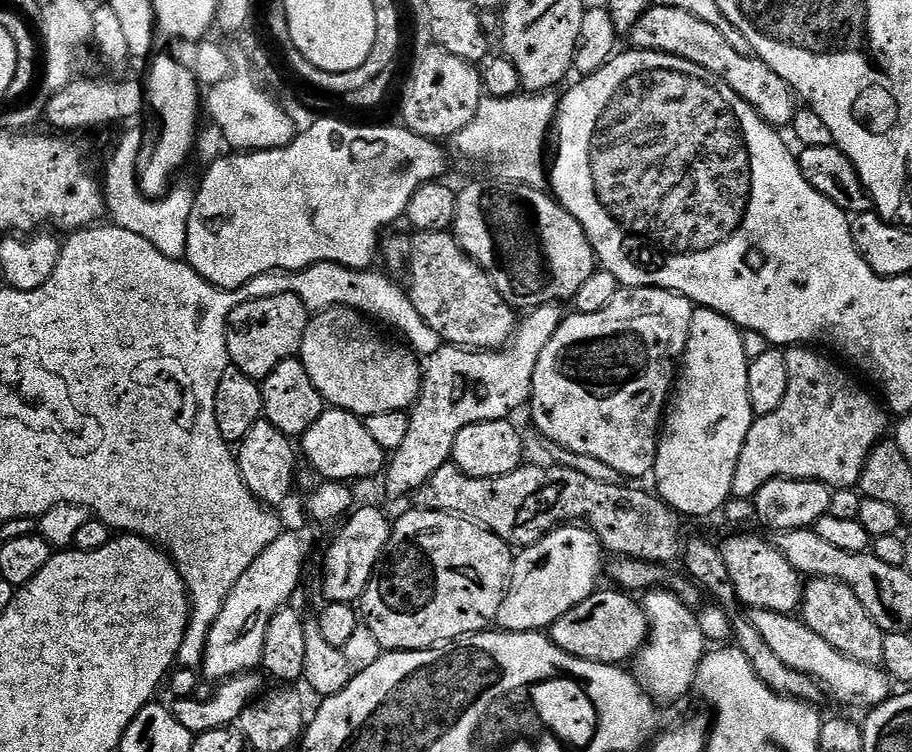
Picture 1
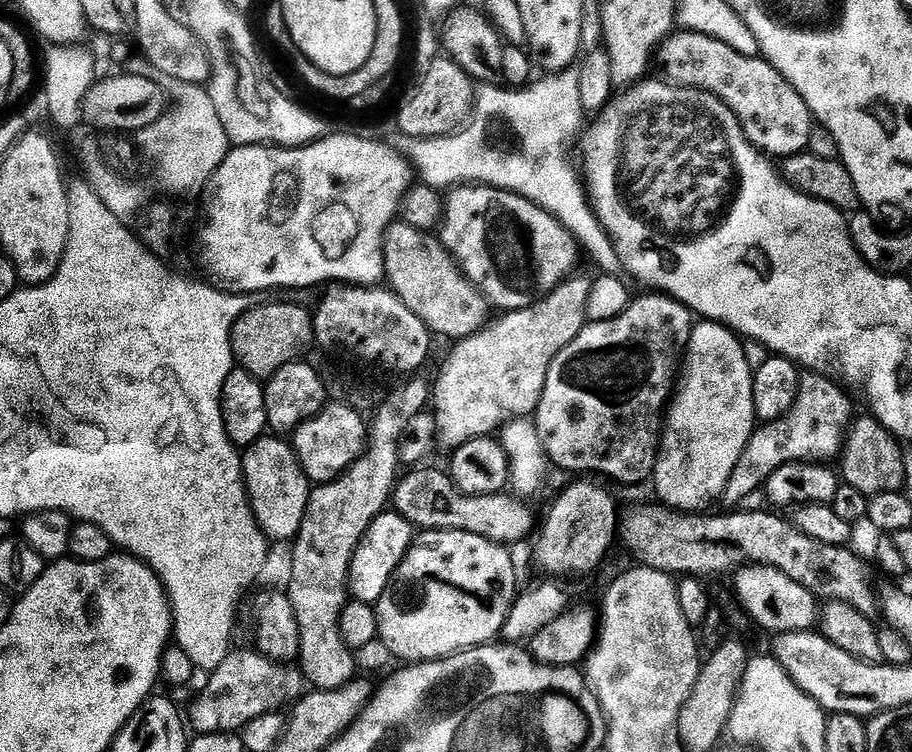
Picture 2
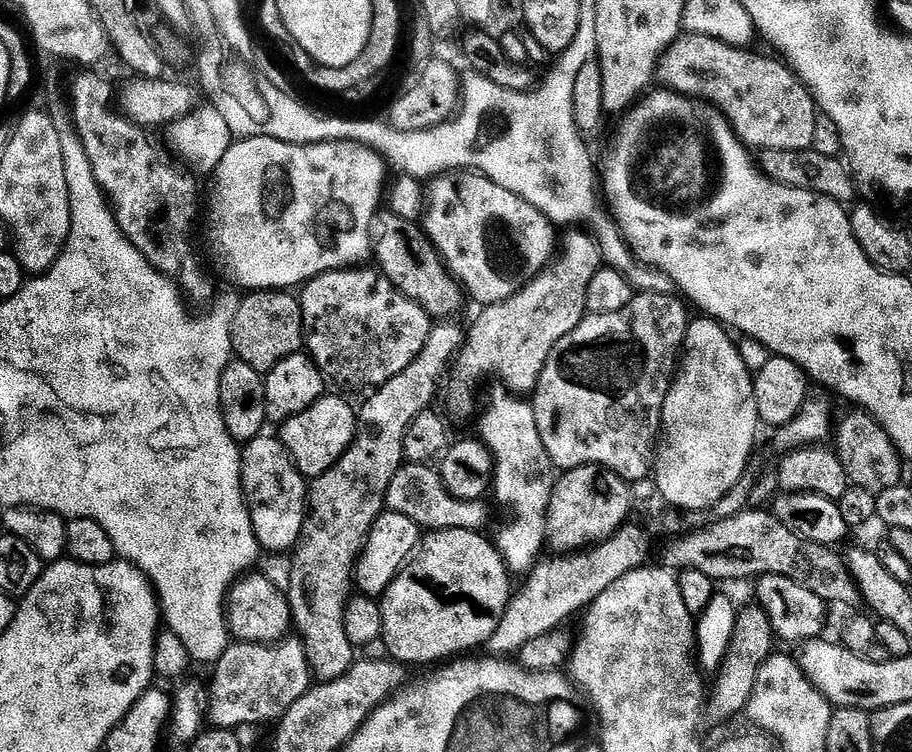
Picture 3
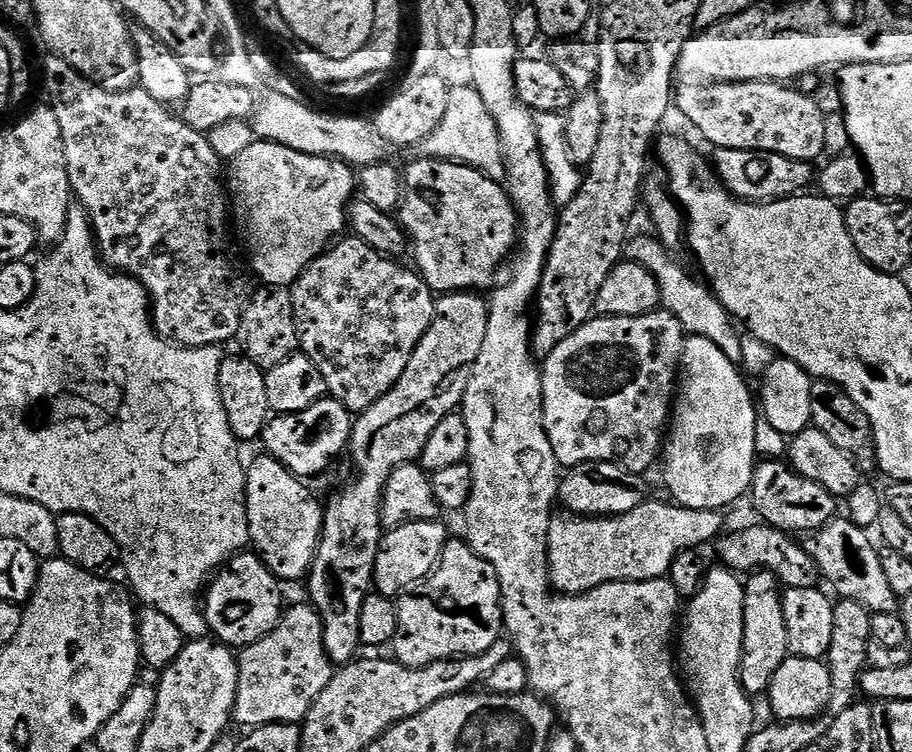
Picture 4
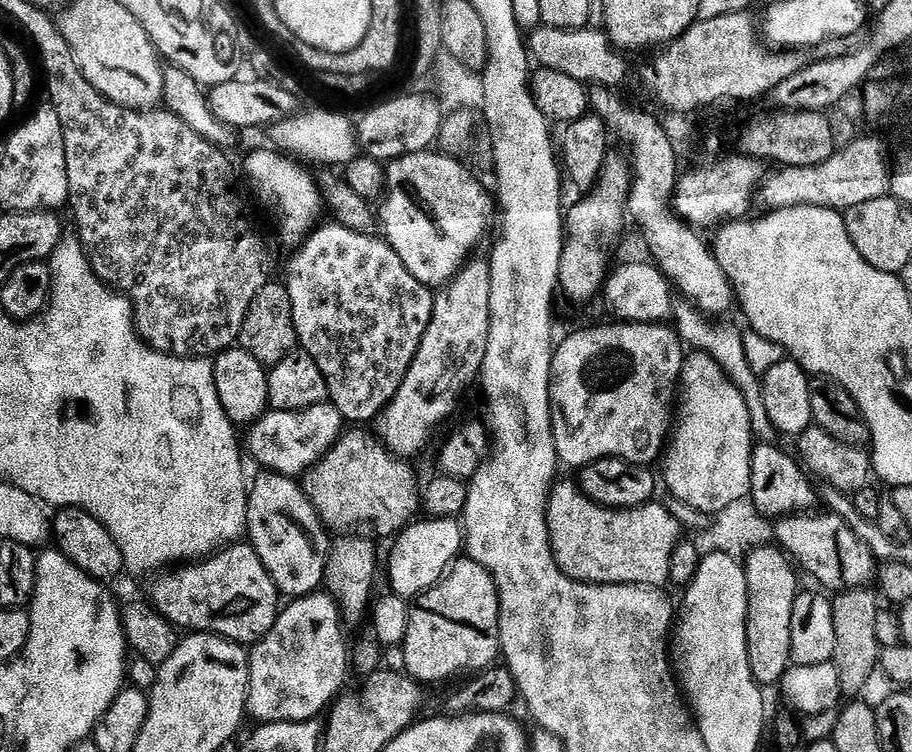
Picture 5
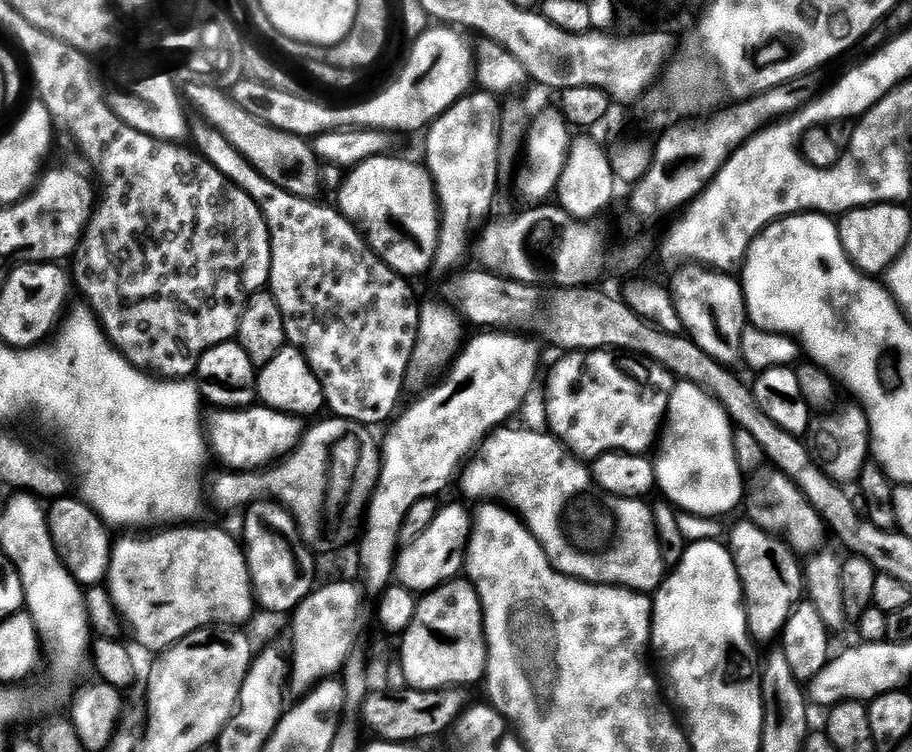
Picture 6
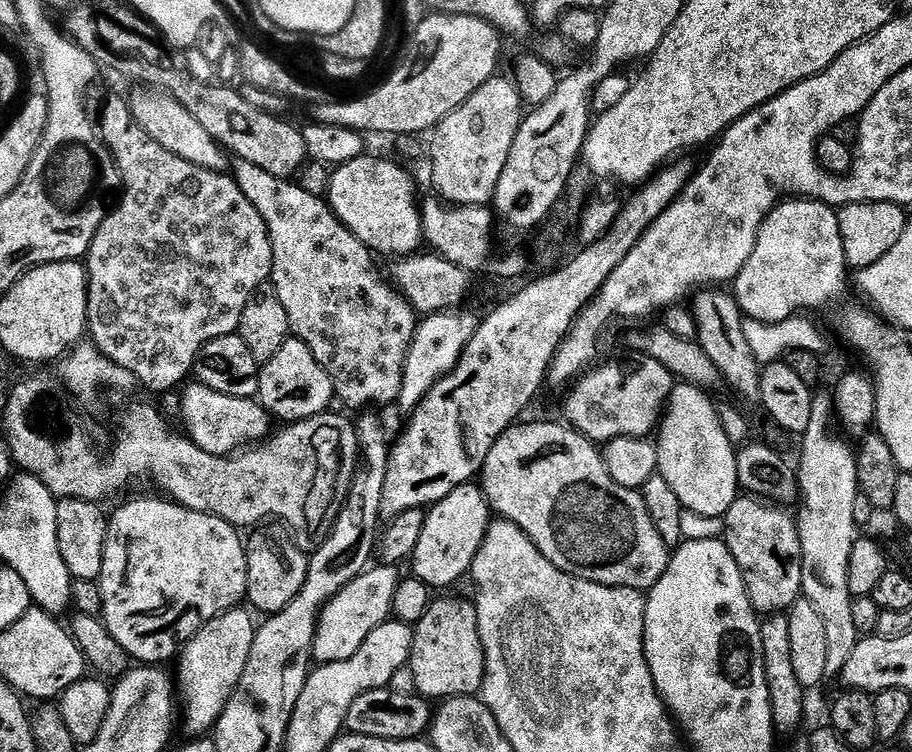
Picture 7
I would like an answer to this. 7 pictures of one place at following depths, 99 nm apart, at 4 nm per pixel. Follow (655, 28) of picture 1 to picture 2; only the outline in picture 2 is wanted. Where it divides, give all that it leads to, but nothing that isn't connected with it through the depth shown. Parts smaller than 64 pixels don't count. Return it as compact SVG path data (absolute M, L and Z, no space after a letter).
M673 31L658 44L658 60L660 56L660 64L669 72L669 77L685 76L689 85L725 100L749 137L773 157L796 156L807 149L814 117L802 94L794 90L791 82L774 65L760 56L738 54L738 50L726 46L726 42L718 42L718 38L702 32L679 31Z

